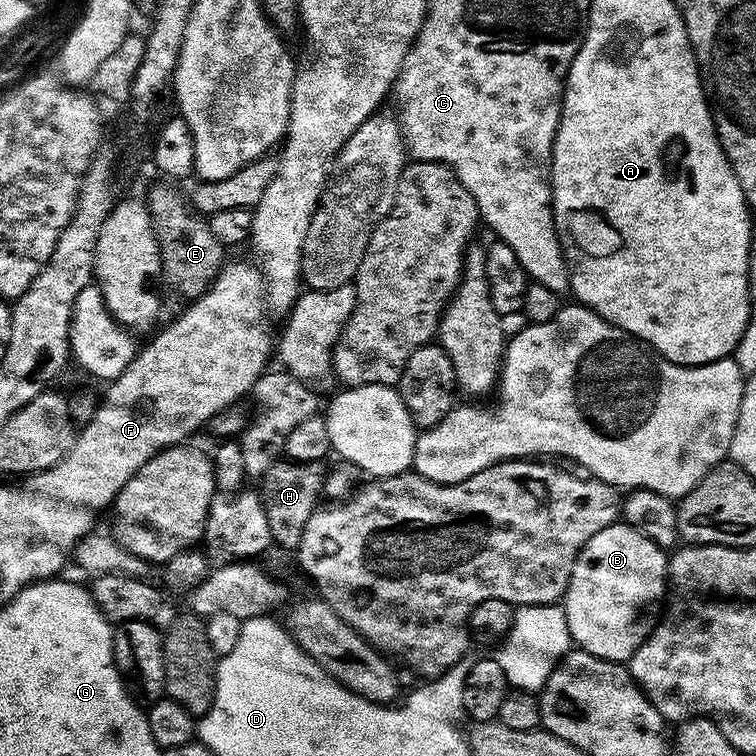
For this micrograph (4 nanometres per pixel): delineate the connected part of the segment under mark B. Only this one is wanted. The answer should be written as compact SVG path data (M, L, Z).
M617 522L610 526L606 526L606 530L598 530L598 534L594 534L594 538L590 538L590 542L586 542L586 546L578 554L578 558L574 562L572 577L568 583L568 593L564 595L562 601L562 607L566 614L566 622L568 623L568 632L572 635L573 641L575 641L583 651L594 654L603 660L614 660L617 662L631 661L633 654L638 650L638 646L648 637L650 631L648 611L659 602L660 596L662 600L662 597L665 595L668 561L669 557L666 555L665 549L659 548L654 542L650 542L650 538L646 538L641 532L639 532L639 530L637 530L637 528L632 528L628 524Z

